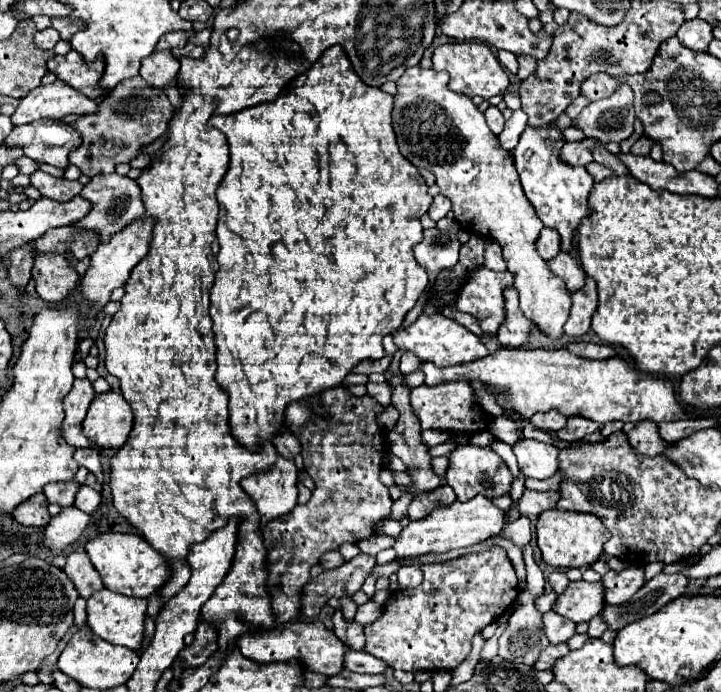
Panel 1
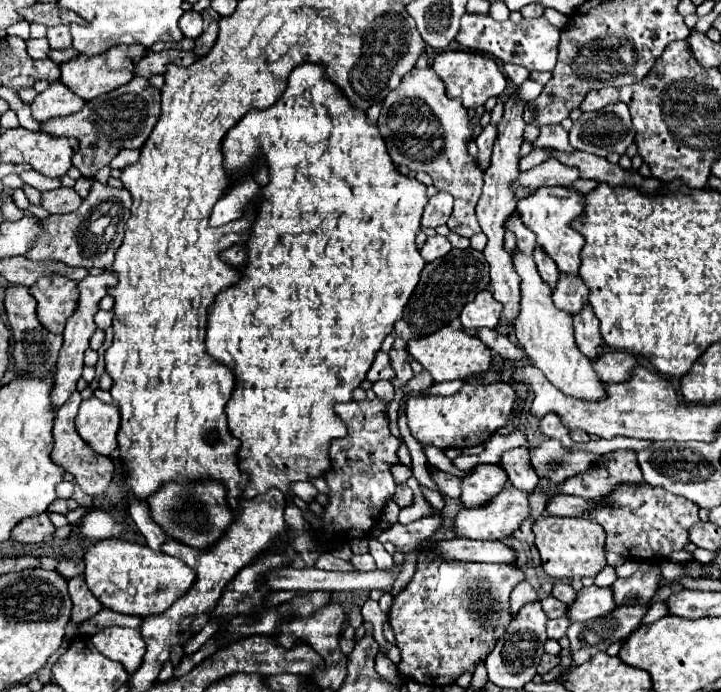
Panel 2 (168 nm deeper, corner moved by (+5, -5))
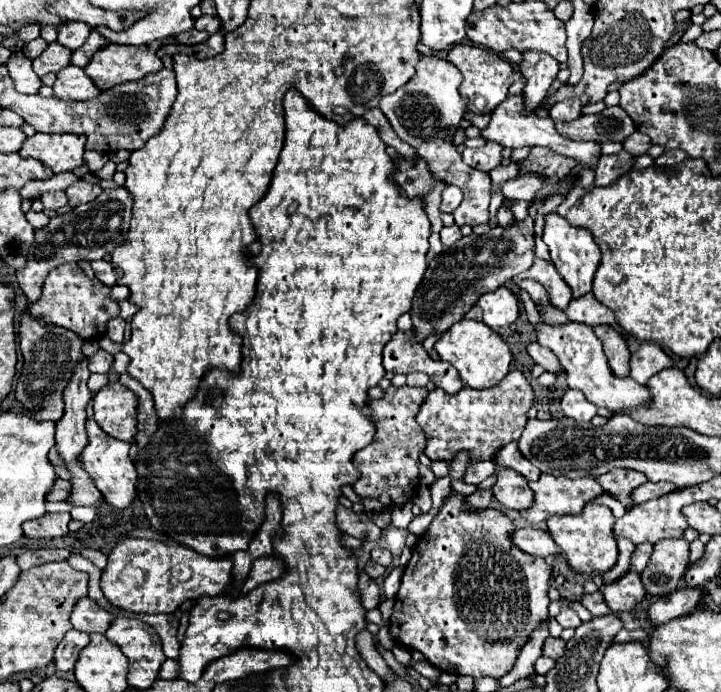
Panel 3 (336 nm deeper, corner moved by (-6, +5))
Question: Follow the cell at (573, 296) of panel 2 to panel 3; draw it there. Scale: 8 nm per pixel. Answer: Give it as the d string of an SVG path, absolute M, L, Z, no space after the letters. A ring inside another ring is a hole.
M588 293L588 295L580 297L580 299L572 299L570 305L568 305L568 309L566 309L566 315L568 315L568 319L572 319L572 321L576 321L576 323L584 323L584 325L588 325L588 327L610 325L610 327L614 327L626 341L630 339L630 335L616 323L614 313L612 313L608 307L600 305L592 293Z

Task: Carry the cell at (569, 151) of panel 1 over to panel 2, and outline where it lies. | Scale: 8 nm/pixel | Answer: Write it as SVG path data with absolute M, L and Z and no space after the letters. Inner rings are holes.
M547 159L535 169L529 169L517 177L515 189L517 189L517 199L521 199L521 187L549 187L549 185L571 185L579 177L577 167L567 167L565 163L557 159Z

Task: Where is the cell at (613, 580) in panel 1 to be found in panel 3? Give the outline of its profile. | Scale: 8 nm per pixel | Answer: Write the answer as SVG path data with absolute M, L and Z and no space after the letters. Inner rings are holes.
M684 537L664 539L654 545L648 567L644 569L644 587L650 595L670 595L678 589L678 581L688 569L690 543Z

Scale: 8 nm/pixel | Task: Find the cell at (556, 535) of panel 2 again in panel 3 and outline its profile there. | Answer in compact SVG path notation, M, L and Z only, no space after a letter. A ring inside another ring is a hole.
M588 503L580 515L556 515L548 521L548 531L568 559L568 565L578 573L606 573L618 559L618 547L612 533L614 515L606 505Z

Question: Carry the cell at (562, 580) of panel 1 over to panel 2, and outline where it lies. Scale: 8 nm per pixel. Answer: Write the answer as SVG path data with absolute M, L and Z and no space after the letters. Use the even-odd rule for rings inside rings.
M557 581L555 585L553 585L553 591L551 591L551 595L555 597L555 599L559 599L559 601L563 601L563 603L571 603L573 599L575 599L575 589L569 585L569 583L563 583L563 581Z

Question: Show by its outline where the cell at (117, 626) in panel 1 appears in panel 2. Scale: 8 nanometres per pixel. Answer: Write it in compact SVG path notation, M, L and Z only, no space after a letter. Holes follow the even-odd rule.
M103 627L99 633L91 637L91 643L109 659L115 659L125 665L129 673L133 673L145 655L145 643L137 629L125 627Z

